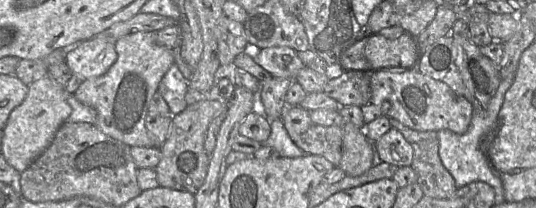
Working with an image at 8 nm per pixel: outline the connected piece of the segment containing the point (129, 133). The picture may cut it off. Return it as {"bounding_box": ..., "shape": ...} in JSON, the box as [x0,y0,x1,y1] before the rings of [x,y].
{"bounding_box":[74,32,175,147],"shape":[[[136,32],[118,39],[116,62],[105,74],[85,79],[74,93],[78,101],[96,111],[94,125],[99,130],[130,147],[153,146],[145,118],[163,76],[175,63],[174,50],[157,43],[157,32]]]}

